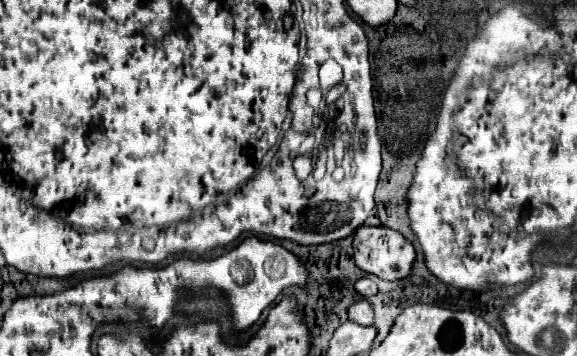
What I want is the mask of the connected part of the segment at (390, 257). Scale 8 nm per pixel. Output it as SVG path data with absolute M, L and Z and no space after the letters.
M360 226L354 234L354 262L358 268L362 268L366 274L378 276L382 280L402 280L410 274L412 264L416 260L416 250L410 240L406 240L400 232L390 230L386 226Z

